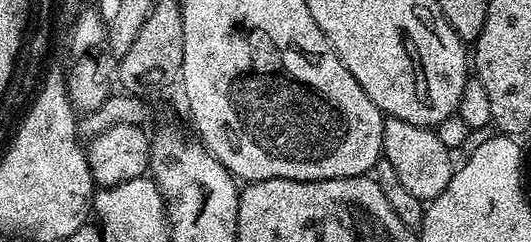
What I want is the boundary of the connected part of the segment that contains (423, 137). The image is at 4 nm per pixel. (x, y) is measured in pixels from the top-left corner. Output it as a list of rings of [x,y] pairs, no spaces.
[[[387,117],[383,122],[383,152],[382,156],[397,171],[397,179],[417,199],[429,203],[451,182],[453,164],[451,165],[452,150],[437,139],[434,128],[426,125],[405,123],[405,119]]]

